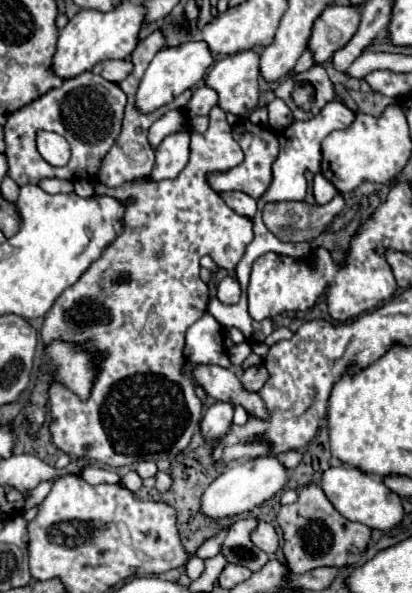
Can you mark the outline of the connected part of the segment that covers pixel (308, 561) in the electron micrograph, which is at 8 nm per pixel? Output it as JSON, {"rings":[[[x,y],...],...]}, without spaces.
{"rings":[[[310,484],[298,490],[298,500],[294,504],[286,504],[278,512],[278,526],[284,532],[284,556],[288,570],[294,574],[304,574],[308,570],[330,566],[342,568],[346,564],[356,562],[356,558],[366,550],[370,540],[370,528],[358,522],[346,520],[336,508],[330,504],[320,486]]]}

